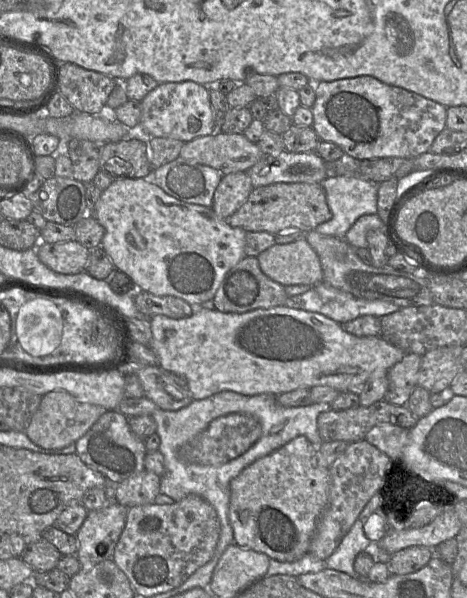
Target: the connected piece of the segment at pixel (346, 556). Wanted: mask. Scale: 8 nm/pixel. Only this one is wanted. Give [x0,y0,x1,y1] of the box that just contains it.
[325,518,374,579]

